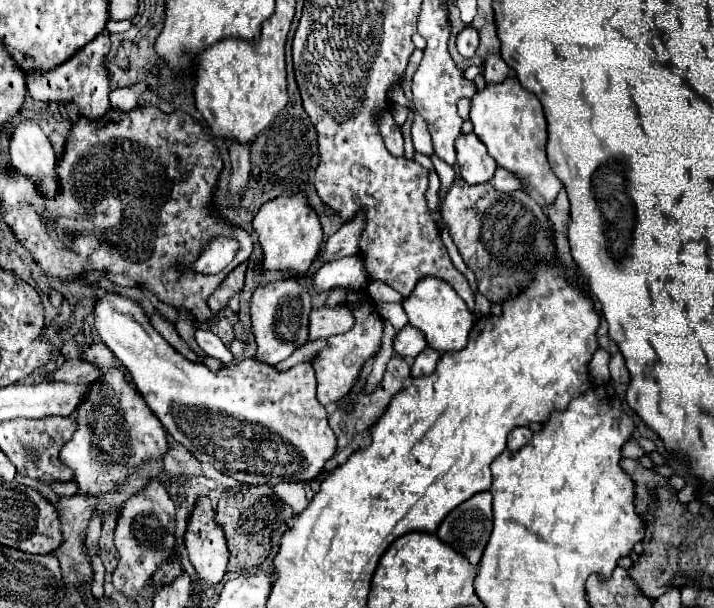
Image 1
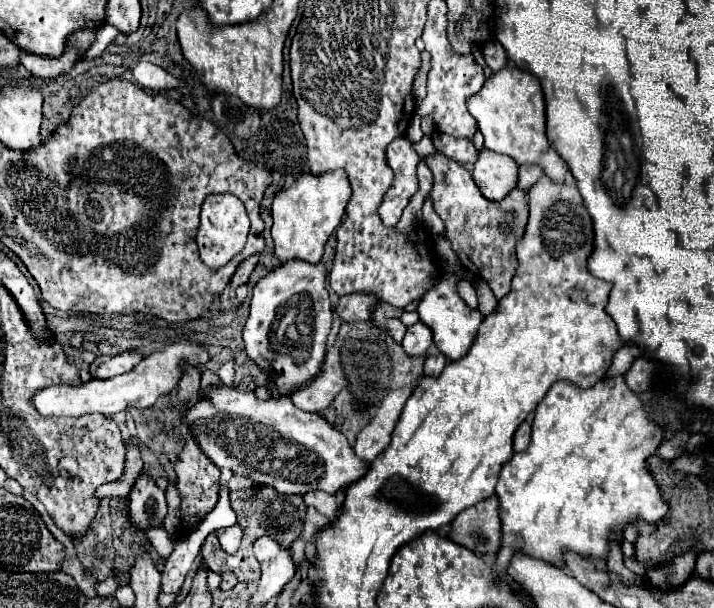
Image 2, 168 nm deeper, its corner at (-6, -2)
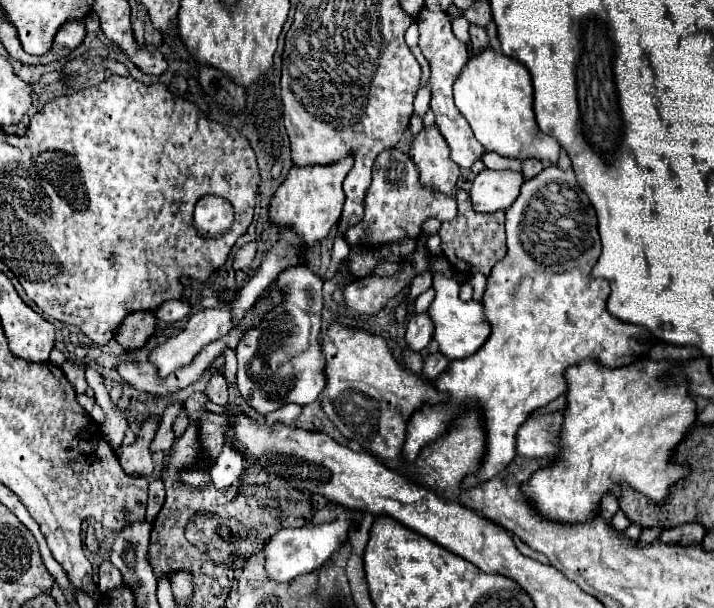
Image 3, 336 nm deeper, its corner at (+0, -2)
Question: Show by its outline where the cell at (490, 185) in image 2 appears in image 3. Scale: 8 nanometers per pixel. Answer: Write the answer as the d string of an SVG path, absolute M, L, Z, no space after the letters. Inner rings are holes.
M483 170L477 174L471 186L473 210L481 214L493 214L507 210L519 196L523 176L513 170Z

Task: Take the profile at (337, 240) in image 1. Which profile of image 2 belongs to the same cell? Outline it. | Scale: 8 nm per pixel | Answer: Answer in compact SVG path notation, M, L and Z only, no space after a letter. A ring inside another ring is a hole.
M291 260L255 284L249 318L243 328L245 348L263 372L273 370L277 374L275 384L283 394L291 394L291 390L297 390L321 372L333 316L325 278L327 270L323 262L307 264Z

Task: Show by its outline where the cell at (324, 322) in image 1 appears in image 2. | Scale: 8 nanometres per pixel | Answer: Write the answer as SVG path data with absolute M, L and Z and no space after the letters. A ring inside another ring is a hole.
M347 294L339 298L337 314L343 322L359 322L369 320L371 312L369 308L377 304L377 298L373 294Z

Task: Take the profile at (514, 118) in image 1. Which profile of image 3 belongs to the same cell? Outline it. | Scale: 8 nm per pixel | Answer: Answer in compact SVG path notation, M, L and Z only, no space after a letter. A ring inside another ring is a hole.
M491 46L473 52L453 84L455 106L467 118L475 138L491 152L507 158L539 158L543 162L557 162L559 142L541 134L533 114L533 86L531 76L521 62L505 54L497 54Z

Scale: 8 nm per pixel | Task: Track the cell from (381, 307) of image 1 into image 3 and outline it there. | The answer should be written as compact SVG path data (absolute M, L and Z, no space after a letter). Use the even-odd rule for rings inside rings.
M429 288L429 290L425 290L423 294L417 296L417 300L413 304L413 310L415 312L427 312L429 306L431 306L431 302L433 302L433 288Z

